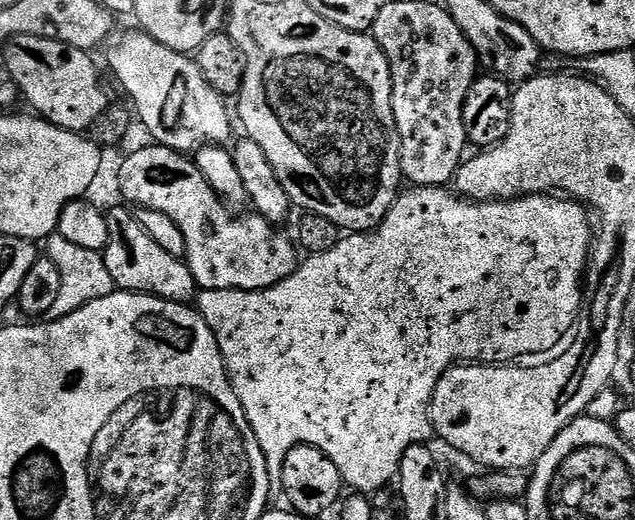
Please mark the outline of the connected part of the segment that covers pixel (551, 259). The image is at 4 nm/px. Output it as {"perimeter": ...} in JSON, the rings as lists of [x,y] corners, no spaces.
{"perimeter":[[[411,186],[406,190],[394,200],[375,230],[369,233],[350,233],[339,238],[334,248],[326,253],[303,258],[288,278],[268,289],[197,292],[196,310],[208,329],[212,329],[216,345],[220,345],[230,384],[244,409],[244,417],[248,417],[248,425],[260,445],[260,453],[264,453],[271,480],[281,480],[284,457],[288,457],[292,449],[315,447],[324,453],[324,457],[328,457],[328,461],[332,461],[332,465],[336,465],[336,469],[340,469],[343,484],[351,492],[375,493],[389,488],[397,480],[404,453],[412,445],[429,444],[435,438],[434,427],[430,424],[430,402],[440,377],[448,368],[455,365],[514,365],[529,360],[526,359],[529,355],[549,356],[563,346],[562,338],[566,334],[567,338],[579,322],[582,270],[590,255],[591,216],[583,204],[573,198],[555,197],[550,193],[501,201],[471,201],[459,197],[446,187]]]}

